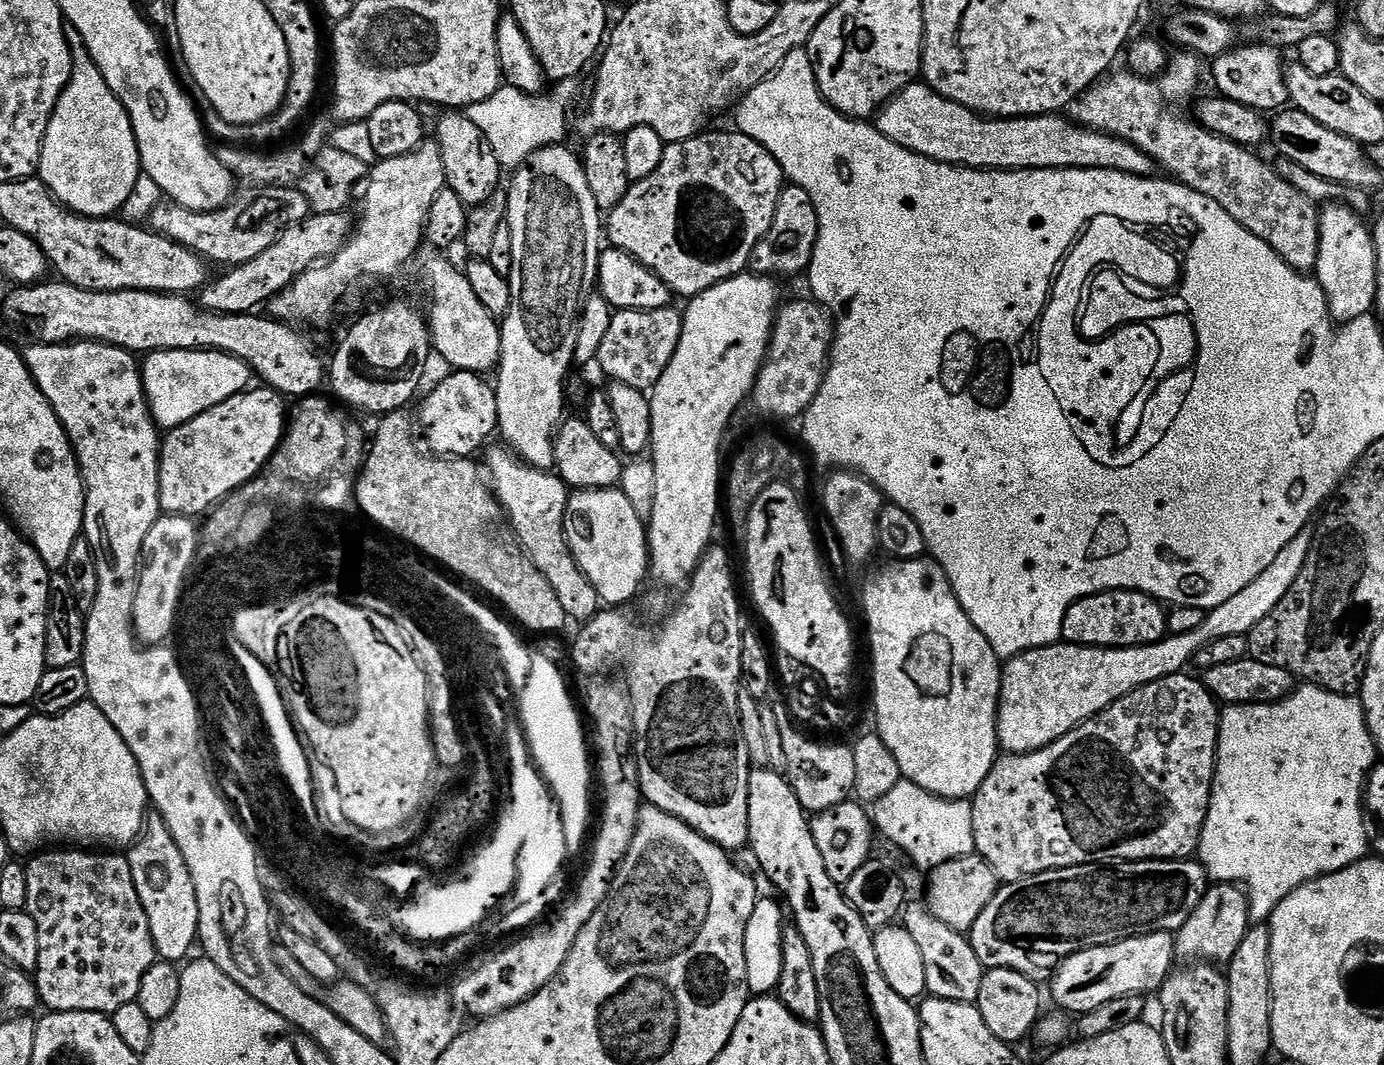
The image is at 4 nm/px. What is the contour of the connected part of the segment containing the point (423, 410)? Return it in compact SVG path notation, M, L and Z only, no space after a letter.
M452 370L447 373L449 376L425 398L421 399L420 404L420 424L424 427L424 436L428 439L427 447L435 455L441 458L472 458L477 454L480 447L483 449L489 443L488 439L498 432L498 398L496 397L495 387L488 384L483 375L475 372L461 372Z

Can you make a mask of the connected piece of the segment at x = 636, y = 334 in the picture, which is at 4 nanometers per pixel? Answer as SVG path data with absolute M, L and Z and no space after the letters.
M676 306L658 310L613 311L610 330L602 342L602 350L598 350L595 363L600 364L609 381L651 390L658 378L664 376L666 366L670 366L674 350L678 350L678 338L682 338L683 325L684 317Z

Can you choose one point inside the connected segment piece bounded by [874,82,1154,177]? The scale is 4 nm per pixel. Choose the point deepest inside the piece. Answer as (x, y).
(918, 118)

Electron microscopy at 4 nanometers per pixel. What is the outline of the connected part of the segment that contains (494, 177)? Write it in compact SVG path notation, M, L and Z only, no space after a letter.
M448 110L444 117L436 124L434 140L440 144L442 154L442 166L447 187L462 198L462 202L469 206L475 206L486 202L501 187L500 175L502 169L491 149L490 142L482 134L482 130L470 122L470 118L460 110Z

